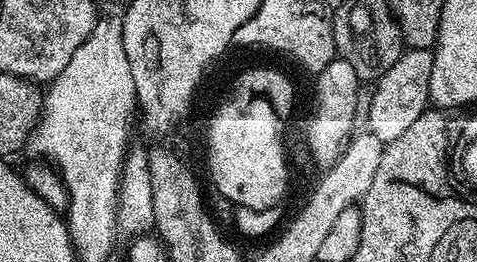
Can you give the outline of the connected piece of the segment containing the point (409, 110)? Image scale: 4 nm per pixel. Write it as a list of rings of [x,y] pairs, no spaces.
[[[407,49],[393,67],[374,82],[375,90],[371,93],[371,102],[368,105],[366,102],[365,113],[367,109],[366,128],[373,135],[377,135],[377,139],[385,143],[397,139],[397,135],[403,134],[417,120],[417,115],[427,110],[431,100],[429,79],[434,58],[431,49]]]

